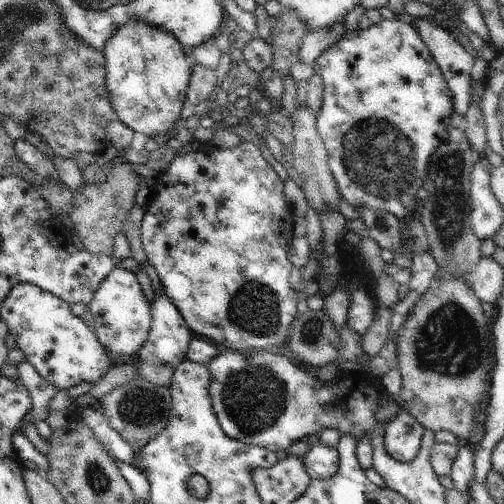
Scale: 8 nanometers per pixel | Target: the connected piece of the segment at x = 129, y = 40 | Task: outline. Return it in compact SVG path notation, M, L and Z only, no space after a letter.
M133 19L122 25L108 39L103 53L105 54L109 99L117 118L129 129L142 132L148 137L166 134L183 117L185 110L183 104L189 87L191 68L194 64L189 57L188 50L172 34Z

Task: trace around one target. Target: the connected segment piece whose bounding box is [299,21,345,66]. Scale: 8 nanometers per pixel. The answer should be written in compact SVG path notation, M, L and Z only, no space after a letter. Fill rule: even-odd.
M340 21L331 27L322 27L315 31L308 31L301 44L299 60L312 66L316 58L326 49L335 45L344 33L344 21Z

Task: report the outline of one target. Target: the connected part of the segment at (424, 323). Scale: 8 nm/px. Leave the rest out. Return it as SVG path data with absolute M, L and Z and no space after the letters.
M466 277L462 279L443 279L438 285L429 289L424 293L424 296L420 297L418 304L414 306L410 313L408 313L406 322L401 326L397 332L397 357L398 357L398 370L401 372L402 386L399 391L401 396L401 406L404 407L425 429L432 429L433 431L447 430L449 433L454 433L461 442L464 442L470 436L470 432L473 429L472 417L475 412L478 411L478 405L489 394L491 389L491 371L492 364L494 364L494 358L492 358L492 352L494 352L494 338L492 338L492 332L488 330L487 317L482 310L481 300L474 294L471 289L470 283L466 280Z

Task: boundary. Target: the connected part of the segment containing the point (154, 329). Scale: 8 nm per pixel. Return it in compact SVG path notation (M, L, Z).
M156 297L152 304L152 326L139 352L139 360L175 370L186 360L195 334L168 297Z

